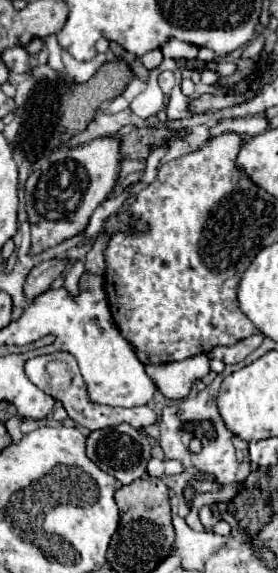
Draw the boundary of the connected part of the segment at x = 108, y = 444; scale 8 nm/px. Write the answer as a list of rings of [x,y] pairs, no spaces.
[[[122,423],[122,425],[116,425],[116,427],[92,431],[86,437],[86,455],[102,471],[106,471],[108,475],[116,477],[120,483],[126,485],[126,483],[132,483],[134,479],[138,479],[146,473],[146,463],[150,459],[150,443],[148,443],[148,437],[142,431]]]

